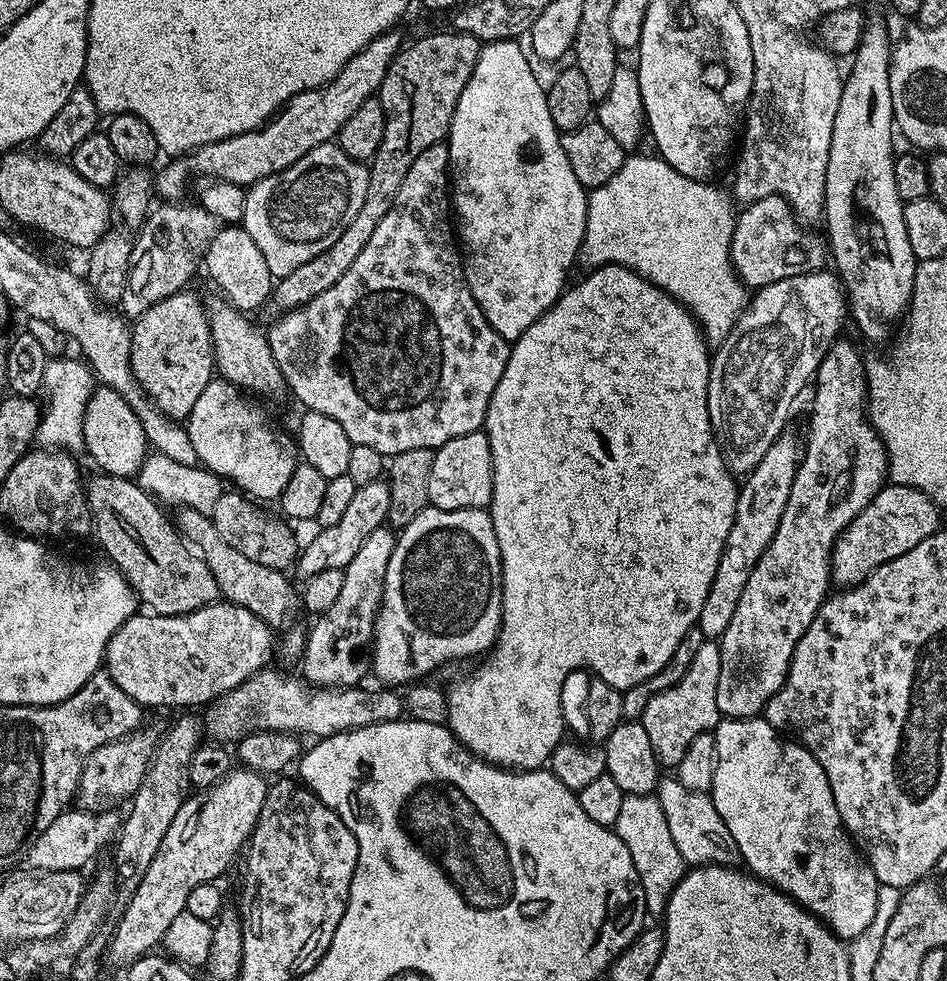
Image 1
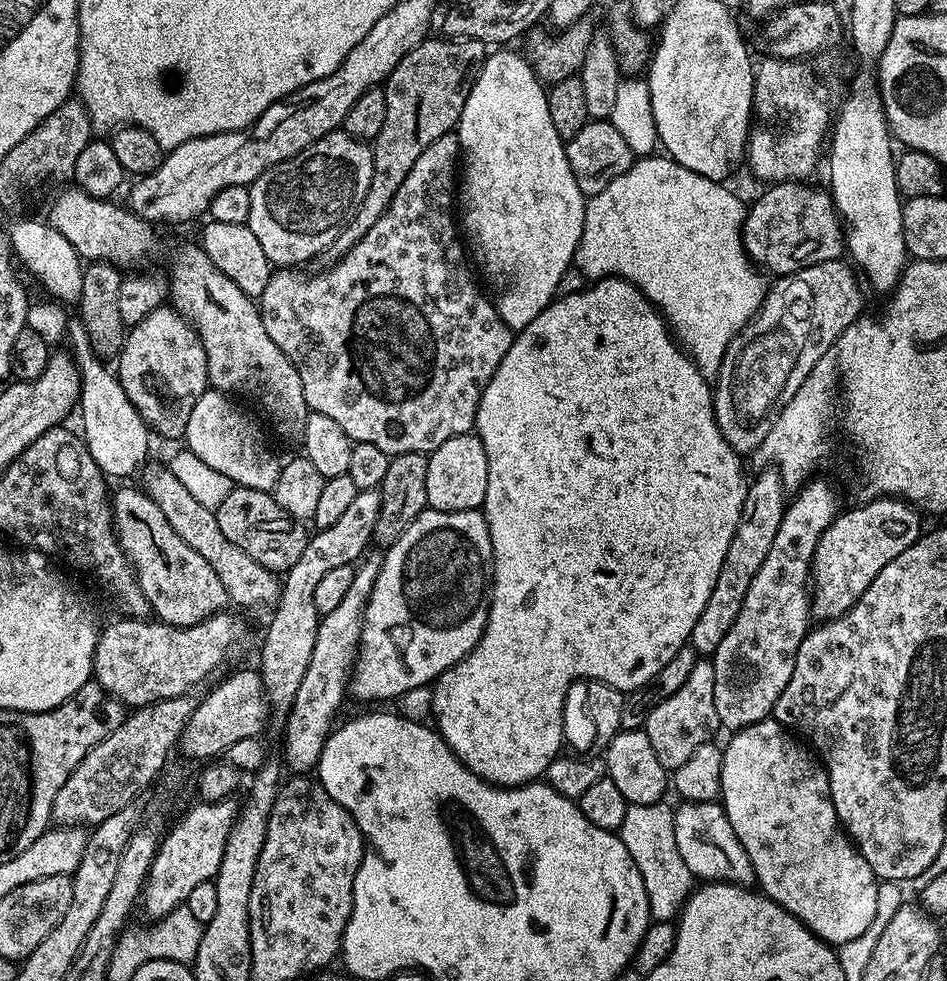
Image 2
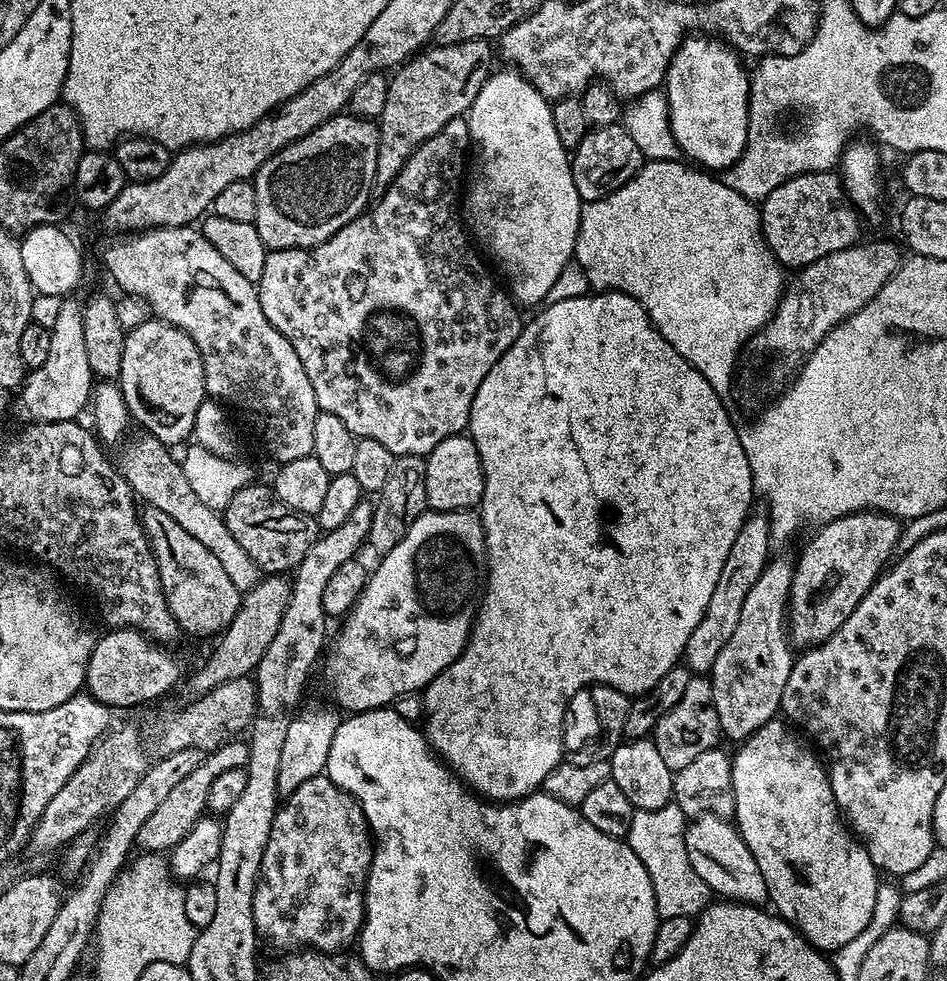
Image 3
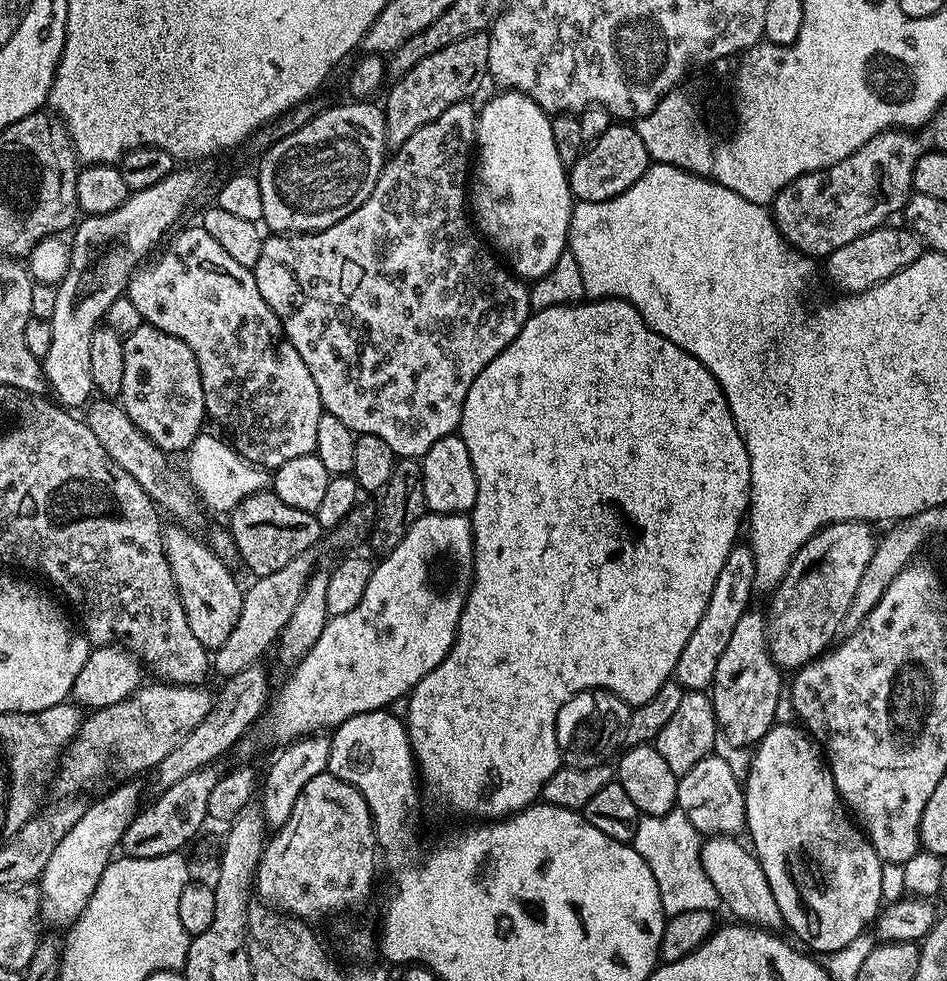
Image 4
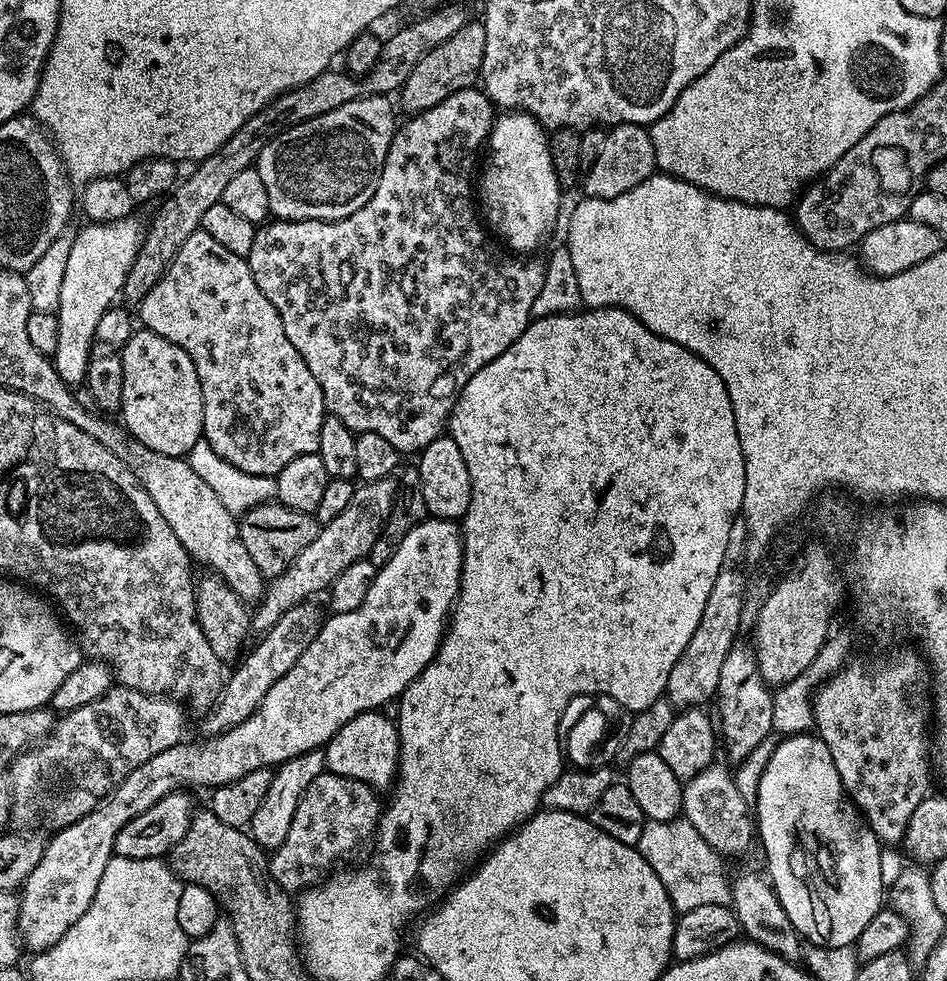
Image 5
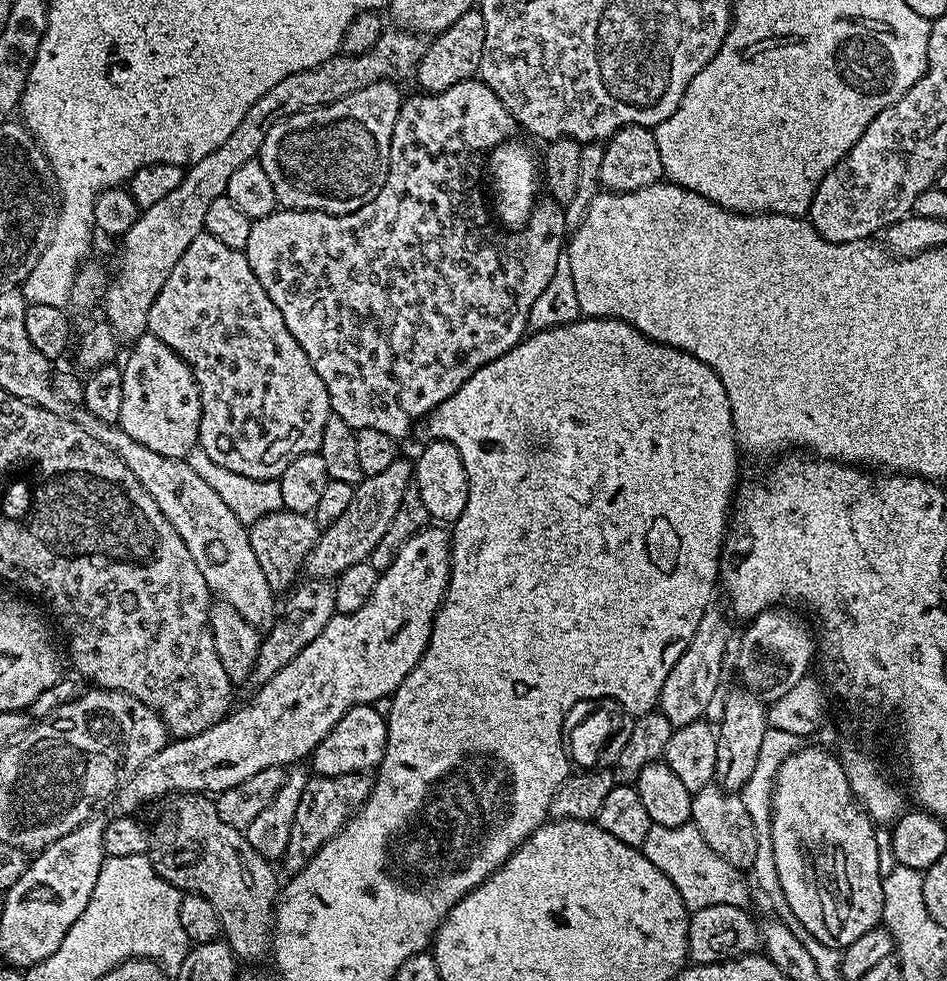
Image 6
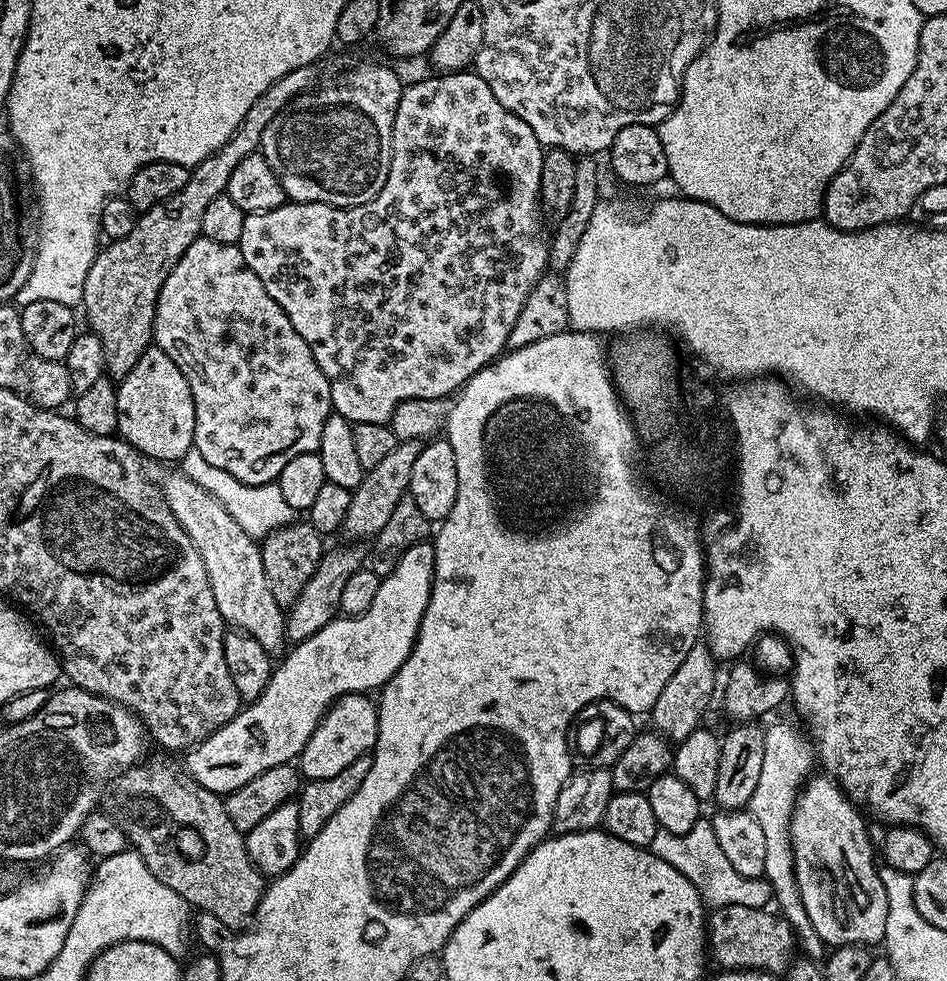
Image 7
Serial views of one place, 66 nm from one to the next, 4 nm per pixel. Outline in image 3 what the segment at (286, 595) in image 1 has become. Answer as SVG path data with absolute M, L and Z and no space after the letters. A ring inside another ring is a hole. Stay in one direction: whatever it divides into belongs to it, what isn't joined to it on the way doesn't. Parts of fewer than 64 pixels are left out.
M148 433L130 441L124 448L118 468L124 480L133 490L133 495L147 507L160 510L178 522L182 529L198 539L222 565L222 570L230 577L236 589L248 591L261 579L262 573L253 562L246 550L235 541L229 527L224 523L221 513L213 511L210 506L199 500L198 494L191 489L190 482L181 466L181 461L171 454L173 452L166 444Z

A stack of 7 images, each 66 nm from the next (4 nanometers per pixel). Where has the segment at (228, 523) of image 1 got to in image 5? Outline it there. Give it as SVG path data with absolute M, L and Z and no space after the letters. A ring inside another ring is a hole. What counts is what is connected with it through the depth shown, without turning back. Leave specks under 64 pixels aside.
M279 502L254 506L239 517L239 522L246 551L250 554L250 558L254 558L254 563L265 578L282 574L298 554L301 554L302 550L314 541L321 527L313 513L290 510L285 504Z

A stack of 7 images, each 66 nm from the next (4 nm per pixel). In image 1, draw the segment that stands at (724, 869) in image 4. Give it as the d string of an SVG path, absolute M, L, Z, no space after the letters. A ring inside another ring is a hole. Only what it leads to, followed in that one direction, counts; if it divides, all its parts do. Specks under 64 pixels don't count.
M674 776L661 779L655 797L662 806L662 814L666 814L669 831L673 836L674 846L682 853L687 865L703 867L706 864L733 865L739 857L737 844L733 835L722 822L709 793L688 791L680 780Z

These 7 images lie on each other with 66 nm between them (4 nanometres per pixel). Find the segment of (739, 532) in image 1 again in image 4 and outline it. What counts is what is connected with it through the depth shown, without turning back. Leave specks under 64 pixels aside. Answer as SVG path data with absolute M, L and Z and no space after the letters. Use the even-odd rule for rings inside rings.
M737 543L730 550L726 562L722 565L722 574L718 574L718 582L714 582L714 594L710 594L710 602L706 606L706 614L702 614L702 622L698 622L694 634L690 634L690 642L686 642L686 650L682 650L682 658L678 658L674 678L686 690L704 690L711 685L714 670L718 670L718 658L722 658L722 650L730 643L730 634L734 634L734 626L738 626L738 618L749 611L748 604L754 597L754 554L747 543Z

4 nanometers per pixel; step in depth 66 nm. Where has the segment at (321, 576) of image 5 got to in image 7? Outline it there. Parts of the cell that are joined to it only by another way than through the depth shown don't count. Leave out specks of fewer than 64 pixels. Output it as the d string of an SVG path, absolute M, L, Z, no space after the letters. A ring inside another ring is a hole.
M420 440L399 441L393 452L389 453L389 456L385 457L385 459L381 461L380 465L374 466L365 473L363 482L361 482L357 488L353 489L350 507L346 512L346 518L344 519L342 532L343 535L346 534L348 536L347 539L356 542L362 542L364 541L364 538L366 538L366 540L373 539L381 532L382 527L386 526L386 521L394 512L394 508L397 506L398 502L401 498L407 495L411 471L414 470L415 459L417 459L418 455L421 454L423 445L423 441Z

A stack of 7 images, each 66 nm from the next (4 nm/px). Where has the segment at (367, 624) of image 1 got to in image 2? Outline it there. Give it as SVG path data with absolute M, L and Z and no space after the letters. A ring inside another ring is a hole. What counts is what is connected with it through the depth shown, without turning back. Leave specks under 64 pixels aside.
M371 556L359 561L354 582L350 582L349 590L342 598L341 604L330 610L330 614L320 618L318 638L314 638L314 654L310 654L310 666L306 666L302 686L298 686L292 710L286 716L288 725L284 728L283 763L288 763L293 768L293 773L308 774L319 765L324 744L334 728L332 719L344 700L344 692L346 696L346 685L350 680L352 665L356 663L360 635L364 629L364 611L380 573L381 557Z

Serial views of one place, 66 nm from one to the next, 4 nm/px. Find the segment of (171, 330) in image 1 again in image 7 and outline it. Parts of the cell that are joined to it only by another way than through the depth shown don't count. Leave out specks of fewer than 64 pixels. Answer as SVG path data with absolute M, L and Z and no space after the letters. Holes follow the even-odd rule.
M150 346L119 381L116 397L118 398L116 432L119 439L125 440L128 445L135 448L141 457L183 461L185 454L194 447L194 394L190 394L190 382L186 382L186 374L182 374L182 370L174 366L174 358L170 358L170 354L166 354L161 348Z

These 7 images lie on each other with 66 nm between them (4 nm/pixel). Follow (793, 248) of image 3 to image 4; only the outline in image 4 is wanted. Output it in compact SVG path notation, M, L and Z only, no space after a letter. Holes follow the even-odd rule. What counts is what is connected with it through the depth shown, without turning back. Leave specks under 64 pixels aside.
M908 130L880 132L842 162L799 176L794 182L786 185L772 201L770 211L772 221L776 223L790 247L804 256L827 258L834 250L846 246L846 242L854 242L854 238L891 221L888 219L895 212L896 215L903 213L908 197L913 195L912 171L922 151L922 145L916 136L919 135Z

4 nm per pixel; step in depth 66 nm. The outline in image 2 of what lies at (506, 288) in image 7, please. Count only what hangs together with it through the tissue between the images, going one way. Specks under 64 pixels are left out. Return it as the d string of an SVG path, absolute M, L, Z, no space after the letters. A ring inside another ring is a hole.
M449 134L438 138L438 142L430 142L430 146L422 150L418 162L414 162L410 174L406 174L406 182L402 182L398 194L394 194L394 202L390 202L386 214L382 214L382 218L378 218L378 222L366 230L364 237L341 260L324 270L321 276L307 276L304 270L277 267L270 282L266 282L266 290L258 297L260 317L266 326L266 334L270 334L270 338L274 338L274 346L278 346L278 350L282 350L282 354L294 362L309 409L318 414L326 414L326 418L334 418L334 422L346 430L352 441L370 442L370 446L378 446L378 450L392 456L403 452L431 454L438 446L442 446L442 442L446 442L446 438L472 432L476 427L478 402L484 387L490 382L494 370L498 370L502 358L506 358L506 350L510 350L514 339L513 329L502 322L495 303L480 293L472 277L473 269L465 245L458 235L458 224L454 219L454 189L458 184L458 165L461 160L460 139L456 135Z

